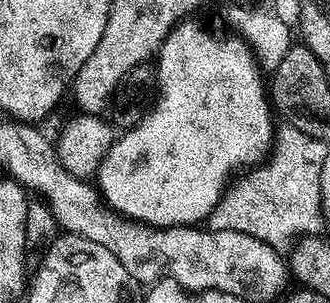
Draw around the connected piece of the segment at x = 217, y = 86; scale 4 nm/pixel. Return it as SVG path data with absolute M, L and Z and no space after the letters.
M183 20L171 30L168 37L162 42L156 55L156 90L158 86L158 99L154 102L154 107L148 109L133 123L127 134L119 133L110 151L104 156L96 175L96 189L101 201L113 213L139 224L145 224L153 228L171 228L191 226L197 227L205 223L210 217L210 213L215 210L227 193L228 185L226 181L230 178L230 173L234 169L242 170L257 167L267 161L268 155L272 150L272 143L276 138L276 119L275 111L272 109L267 83L264 81L263 71L260 69L258 59L254 57L253 50L249 44L240 37L229 36L230 38L217 38L210 30L205 30L200 23L195 20Z

